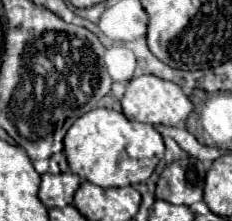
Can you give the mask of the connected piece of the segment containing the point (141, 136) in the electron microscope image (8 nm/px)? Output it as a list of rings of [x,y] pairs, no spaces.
[[[97,107],[81,115],[63,139],[63,149],[69,161],[69,169],[75,175],[83,175],[87,181],[99,187],[125,187],[137,185],[151,177],[157,163],[163,159],[163,137],[153,125],[129,121],[123,113]]]

